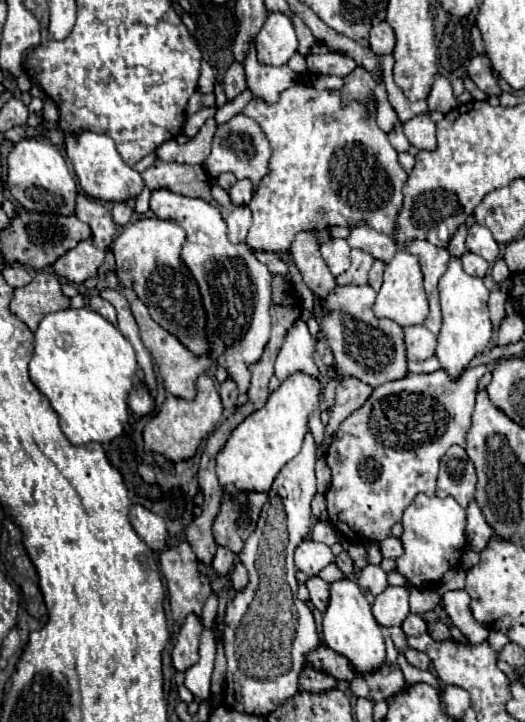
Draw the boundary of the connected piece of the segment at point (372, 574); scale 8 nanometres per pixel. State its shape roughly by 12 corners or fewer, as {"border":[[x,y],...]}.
{"border":[[367,564],[359,574],[359,586],[373,596],[387,584],[381,566]]}

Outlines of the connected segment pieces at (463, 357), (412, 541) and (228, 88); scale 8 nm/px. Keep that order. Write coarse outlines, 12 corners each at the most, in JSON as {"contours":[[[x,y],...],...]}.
{"contours":[[[451,258],[437,360],[449,378],[491,342],[489,290]],[[417,494],[403,512],[405,588],[439,582],[465,552],[465,508]],[[233,62],[223,78],[227,100],[247,88],[241,62]]]}

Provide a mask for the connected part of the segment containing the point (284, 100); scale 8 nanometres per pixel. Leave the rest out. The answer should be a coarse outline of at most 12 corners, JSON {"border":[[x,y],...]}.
{"border":[[293,84],[243,110],[273,146],[247,246],[393,236],[405,170],[375,104]]}

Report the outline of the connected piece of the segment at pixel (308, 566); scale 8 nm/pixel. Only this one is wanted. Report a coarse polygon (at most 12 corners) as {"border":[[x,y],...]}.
{"border":[[305,538],[295,550],[295,566],[307,576],[335,556],[321,542]]}

